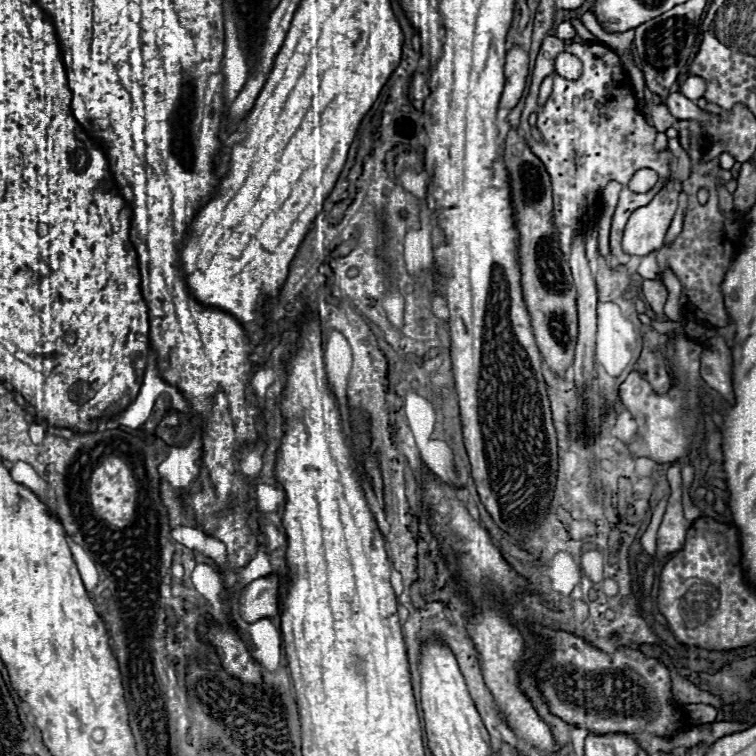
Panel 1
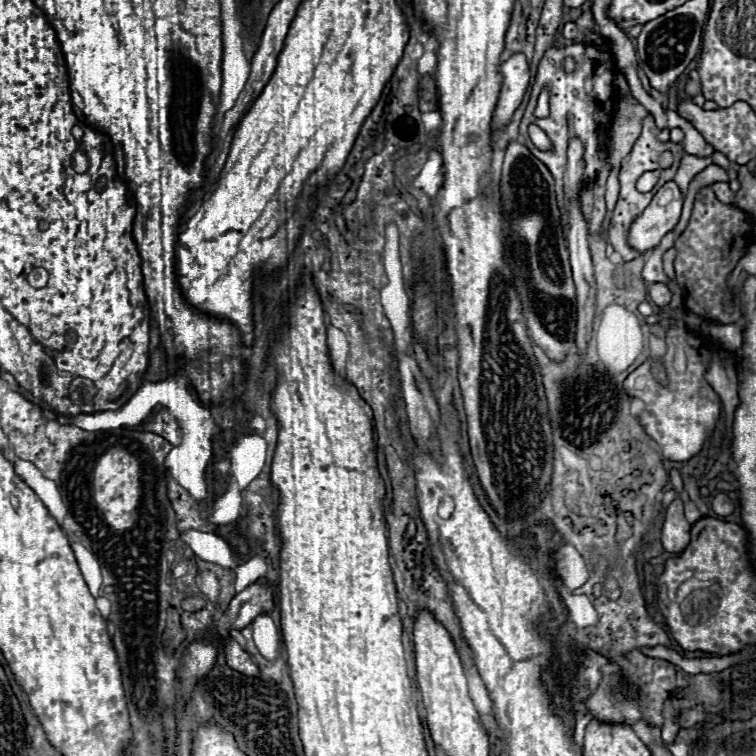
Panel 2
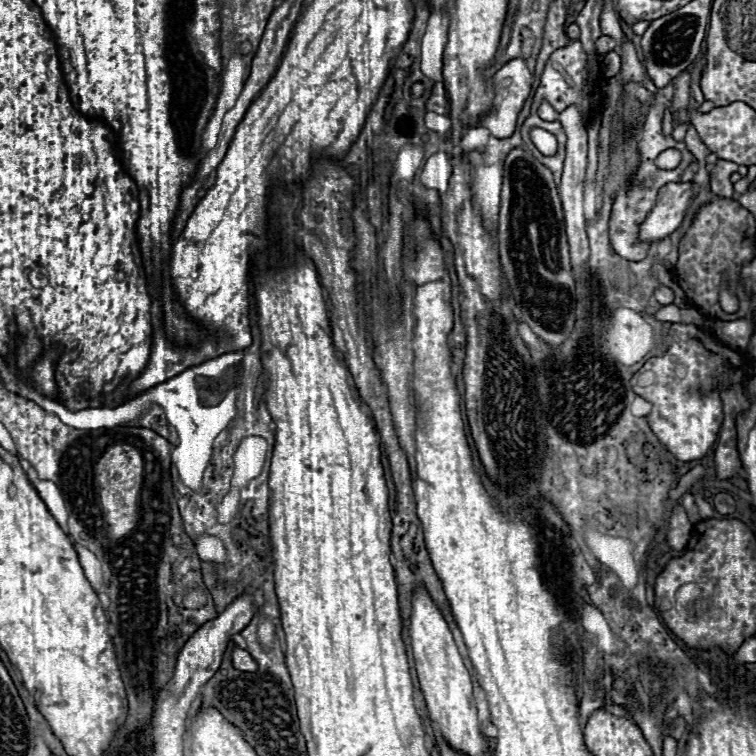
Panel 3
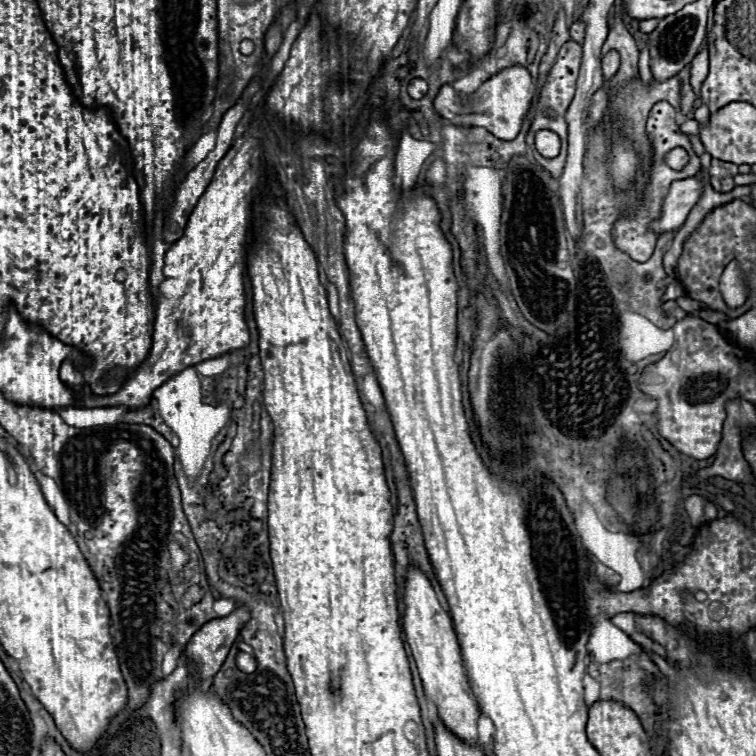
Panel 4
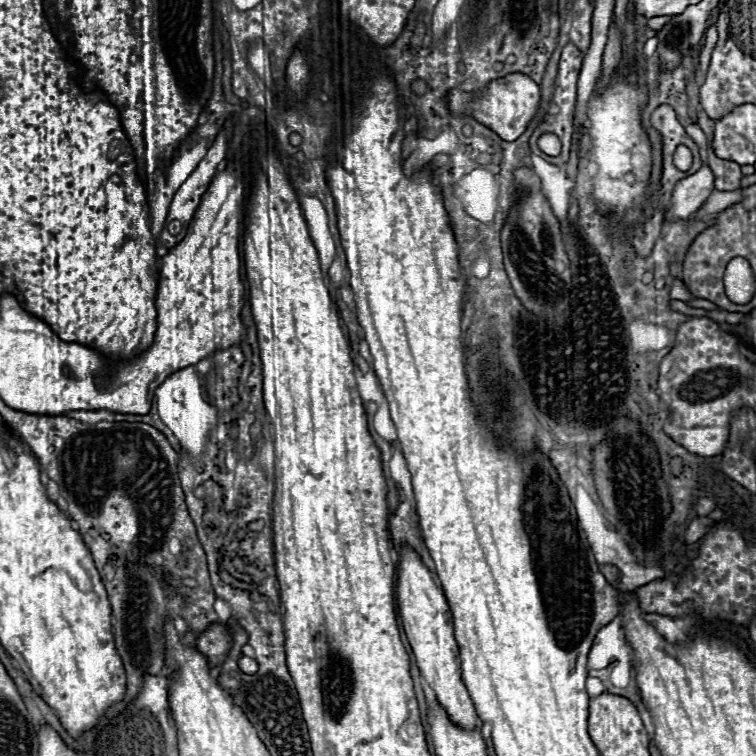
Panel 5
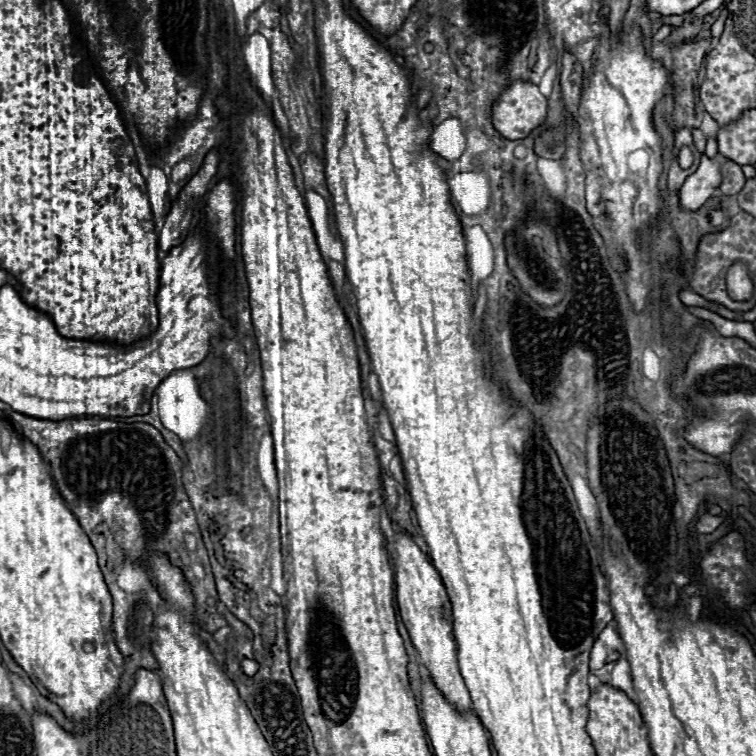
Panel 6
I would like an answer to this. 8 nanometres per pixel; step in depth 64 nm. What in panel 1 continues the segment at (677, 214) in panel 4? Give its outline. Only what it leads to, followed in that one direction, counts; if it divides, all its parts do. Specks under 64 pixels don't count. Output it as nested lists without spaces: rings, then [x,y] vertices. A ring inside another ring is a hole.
[[[668,182],[648,206],[630,216],[622,238],[624,252],[632,256],[646,256],[658,250],[664,244],[664,236],[672,224],[676,208],[678,190],[674,190],[674,184]]]

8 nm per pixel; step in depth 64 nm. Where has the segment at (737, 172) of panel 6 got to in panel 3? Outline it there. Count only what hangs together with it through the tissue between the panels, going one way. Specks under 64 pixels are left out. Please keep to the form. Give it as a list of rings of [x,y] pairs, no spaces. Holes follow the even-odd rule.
[[[718,160],[712,166],[712,180],[710,180],[710,188],[714,194],[718,196],[732,196],[734,188],[730,182],[730,176],[736,172],[736,164],[734,162],[726,162],[726,160]]]

